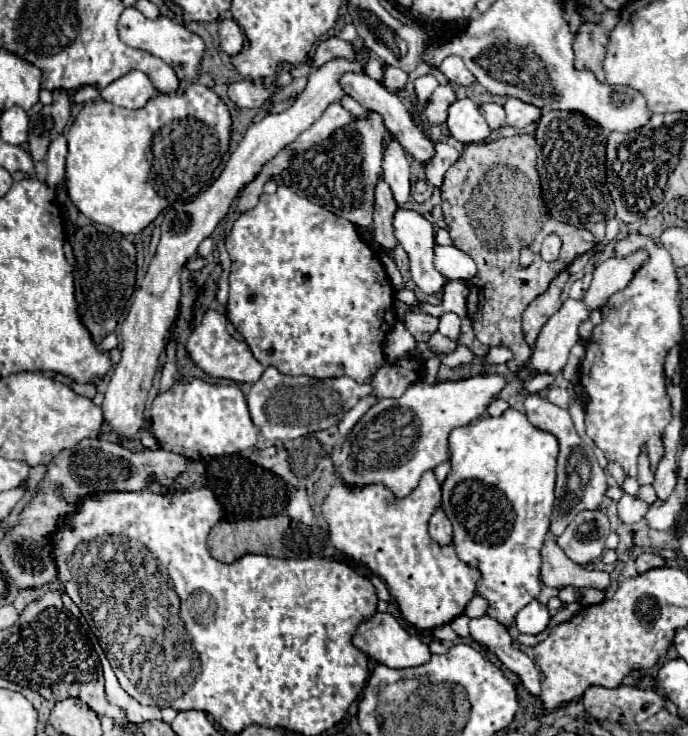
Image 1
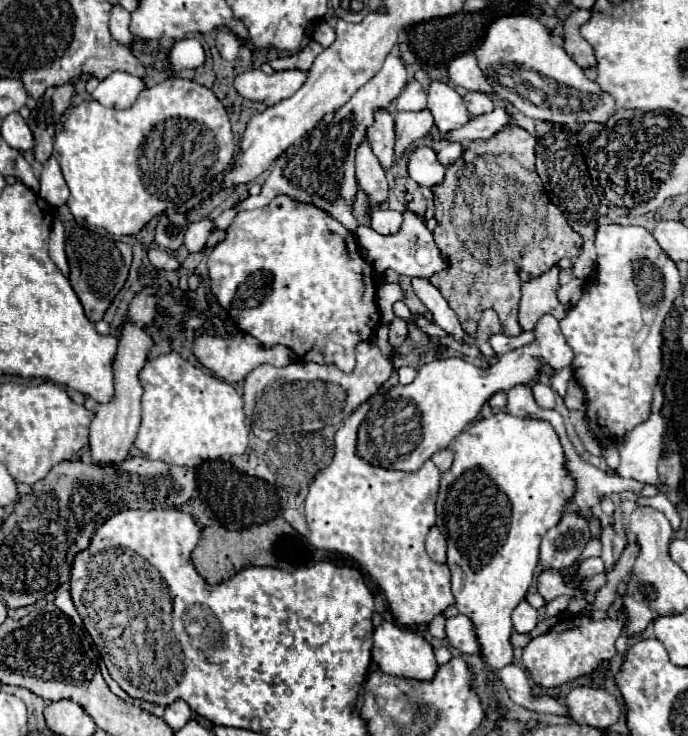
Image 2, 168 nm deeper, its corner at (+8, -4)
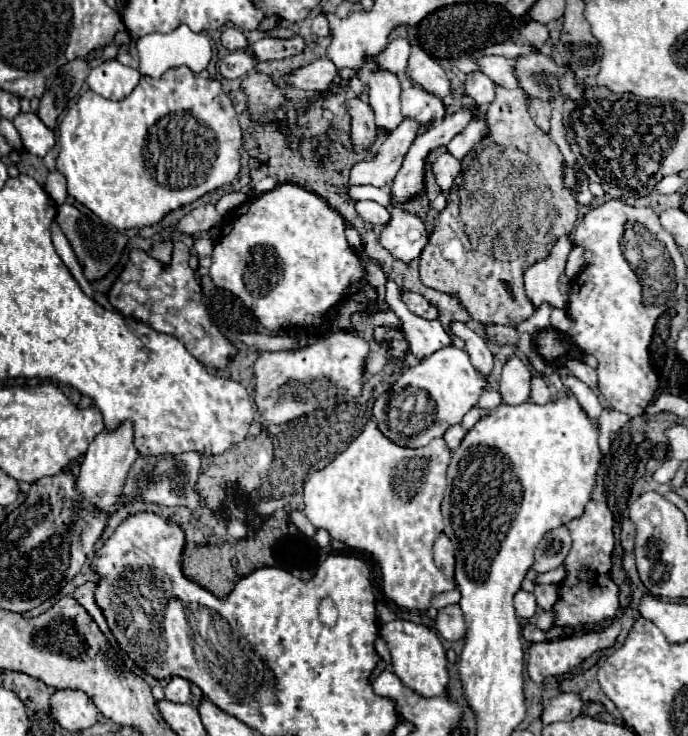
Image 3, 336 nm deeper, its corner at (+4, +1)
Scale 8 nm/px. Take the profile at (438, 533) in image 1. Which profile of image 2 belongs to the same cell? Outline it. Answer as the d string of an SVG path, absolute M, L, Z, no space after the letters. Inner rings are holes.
M432 527L426 537L426 551L436 563L446 563L446 539L438 531L438 527Z

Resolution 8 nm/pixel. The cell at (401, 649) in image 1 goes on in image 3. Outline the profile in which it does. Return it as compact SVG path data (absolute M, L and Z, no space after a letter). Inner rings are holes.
M392 620L382 626L380 634L390 648L392 668L394 668L396 676L408 688L412 688L414 692L418 692L426 698L434 698L434 696L440 696L446 692L448 682L450 682L448 660L446 660L444 646L442 646L440 638L436 636L436 632L432 632L424 624L414 624L410 620Z

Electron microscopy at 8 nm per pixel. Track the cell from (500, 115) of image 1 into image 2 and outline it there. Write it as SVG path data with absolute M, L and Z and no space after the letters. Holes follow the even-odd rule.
M466 93L464 95L464 101L466 101L466 109L470 115L482 115L482 113L490 113L494 109L494 101L486 95L486 93Z

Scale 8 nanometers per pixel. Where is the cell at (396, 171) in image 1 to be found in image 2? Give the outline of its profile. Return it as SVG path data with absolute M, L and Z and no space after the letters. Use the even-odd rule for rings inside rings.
M388 109L374 113L374 125L368 129L368 141L382 167L394 165L394 115Z

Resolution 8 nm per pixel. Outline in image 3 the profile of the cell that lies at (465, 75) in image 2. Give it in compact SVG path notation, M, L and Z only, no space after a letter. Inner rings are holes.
M480 56L476 58L478 70L482 74L486 74L494 84L502 86L502 88L518 88L518 82L514 78L512 72L512 58L504 58L504 56Z

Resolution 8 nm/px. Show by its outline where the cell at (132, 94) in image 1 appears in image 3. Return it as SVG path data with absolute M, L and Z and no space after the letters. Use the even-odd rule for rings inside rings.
M116 60L104 62L96 66L88 78L86 84L100 96L108 100L124 100L140 82L140 72L132 70L124 64L118 64Z

